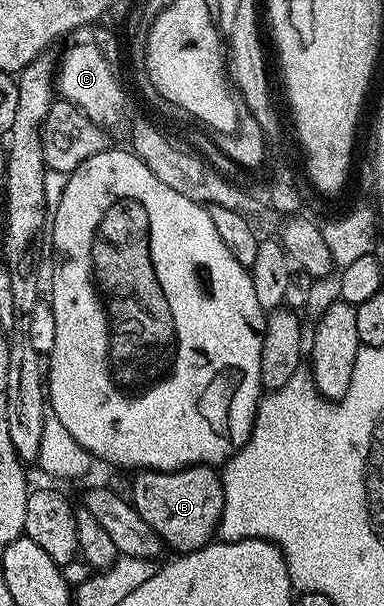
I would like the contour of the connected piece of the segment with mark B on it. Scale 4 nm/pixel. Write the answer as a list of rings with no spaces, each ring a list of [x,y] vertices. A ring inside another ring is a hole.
[[[190,465],[187,469],[146,469],[135,474],[130,500],[152,532],[177,554],[193,553],[217,536],[224,506],[224,482],[211,465]]]

